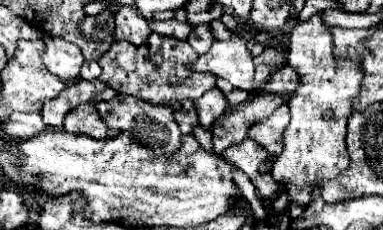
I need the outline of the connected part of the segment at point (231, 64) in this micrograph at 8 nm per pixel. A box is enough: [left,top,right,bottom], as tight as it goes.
[188,34,254,92]

